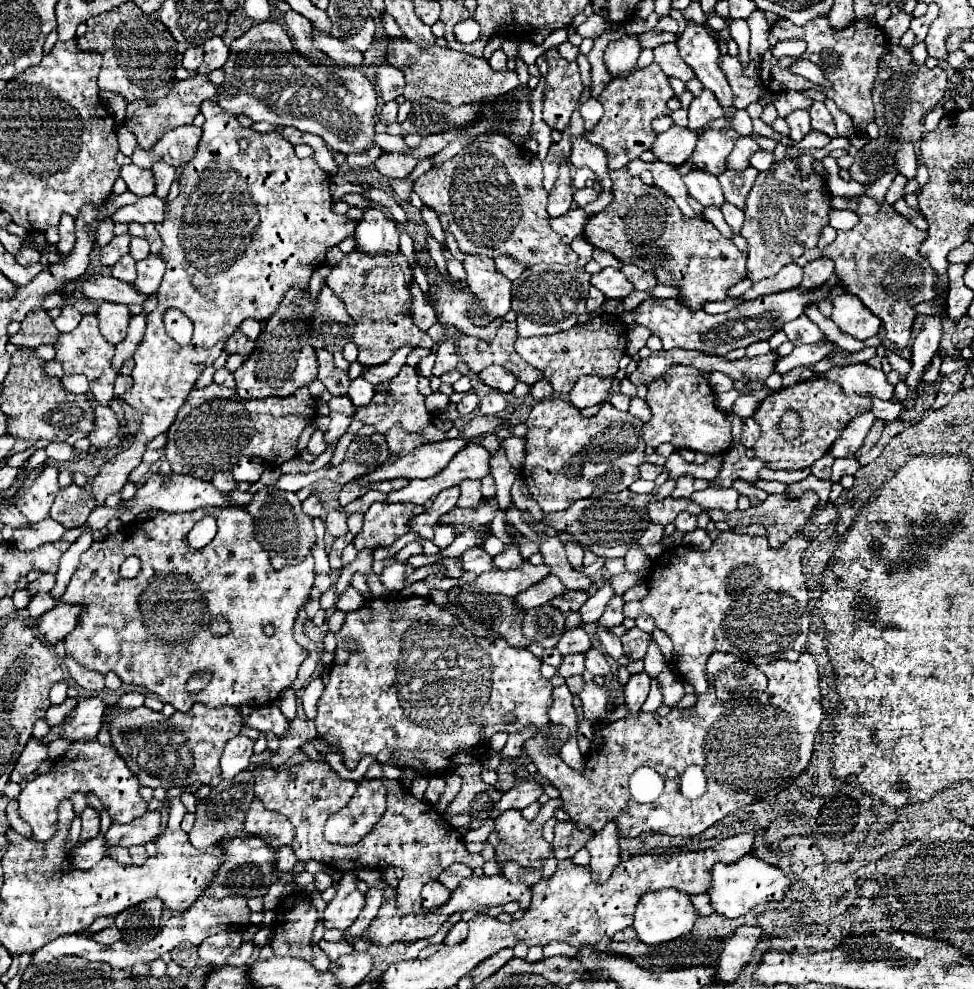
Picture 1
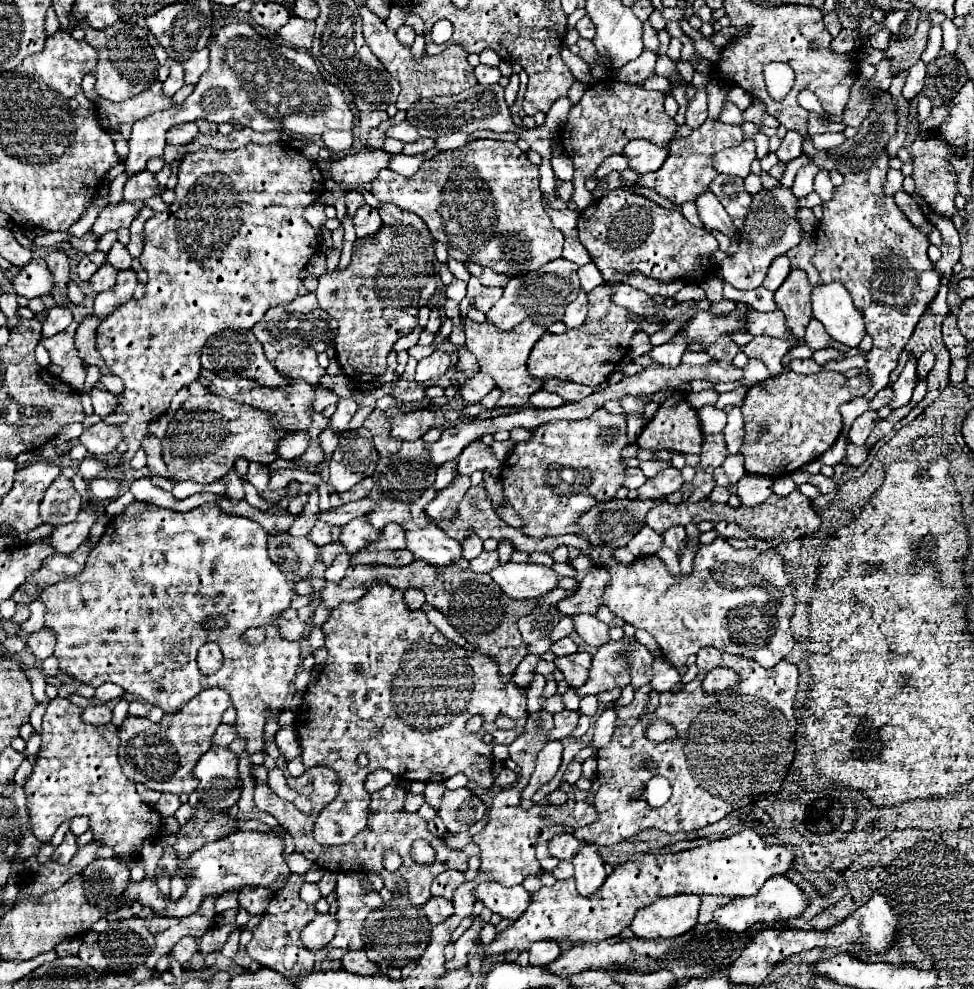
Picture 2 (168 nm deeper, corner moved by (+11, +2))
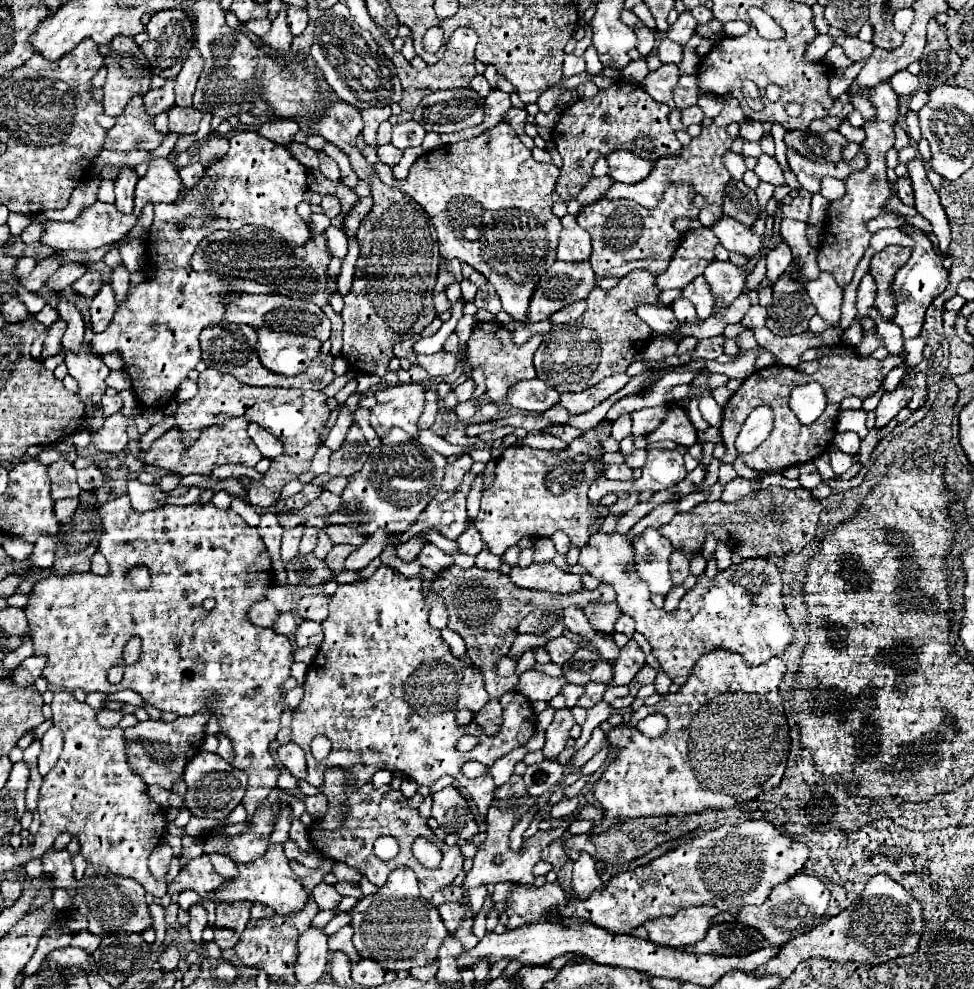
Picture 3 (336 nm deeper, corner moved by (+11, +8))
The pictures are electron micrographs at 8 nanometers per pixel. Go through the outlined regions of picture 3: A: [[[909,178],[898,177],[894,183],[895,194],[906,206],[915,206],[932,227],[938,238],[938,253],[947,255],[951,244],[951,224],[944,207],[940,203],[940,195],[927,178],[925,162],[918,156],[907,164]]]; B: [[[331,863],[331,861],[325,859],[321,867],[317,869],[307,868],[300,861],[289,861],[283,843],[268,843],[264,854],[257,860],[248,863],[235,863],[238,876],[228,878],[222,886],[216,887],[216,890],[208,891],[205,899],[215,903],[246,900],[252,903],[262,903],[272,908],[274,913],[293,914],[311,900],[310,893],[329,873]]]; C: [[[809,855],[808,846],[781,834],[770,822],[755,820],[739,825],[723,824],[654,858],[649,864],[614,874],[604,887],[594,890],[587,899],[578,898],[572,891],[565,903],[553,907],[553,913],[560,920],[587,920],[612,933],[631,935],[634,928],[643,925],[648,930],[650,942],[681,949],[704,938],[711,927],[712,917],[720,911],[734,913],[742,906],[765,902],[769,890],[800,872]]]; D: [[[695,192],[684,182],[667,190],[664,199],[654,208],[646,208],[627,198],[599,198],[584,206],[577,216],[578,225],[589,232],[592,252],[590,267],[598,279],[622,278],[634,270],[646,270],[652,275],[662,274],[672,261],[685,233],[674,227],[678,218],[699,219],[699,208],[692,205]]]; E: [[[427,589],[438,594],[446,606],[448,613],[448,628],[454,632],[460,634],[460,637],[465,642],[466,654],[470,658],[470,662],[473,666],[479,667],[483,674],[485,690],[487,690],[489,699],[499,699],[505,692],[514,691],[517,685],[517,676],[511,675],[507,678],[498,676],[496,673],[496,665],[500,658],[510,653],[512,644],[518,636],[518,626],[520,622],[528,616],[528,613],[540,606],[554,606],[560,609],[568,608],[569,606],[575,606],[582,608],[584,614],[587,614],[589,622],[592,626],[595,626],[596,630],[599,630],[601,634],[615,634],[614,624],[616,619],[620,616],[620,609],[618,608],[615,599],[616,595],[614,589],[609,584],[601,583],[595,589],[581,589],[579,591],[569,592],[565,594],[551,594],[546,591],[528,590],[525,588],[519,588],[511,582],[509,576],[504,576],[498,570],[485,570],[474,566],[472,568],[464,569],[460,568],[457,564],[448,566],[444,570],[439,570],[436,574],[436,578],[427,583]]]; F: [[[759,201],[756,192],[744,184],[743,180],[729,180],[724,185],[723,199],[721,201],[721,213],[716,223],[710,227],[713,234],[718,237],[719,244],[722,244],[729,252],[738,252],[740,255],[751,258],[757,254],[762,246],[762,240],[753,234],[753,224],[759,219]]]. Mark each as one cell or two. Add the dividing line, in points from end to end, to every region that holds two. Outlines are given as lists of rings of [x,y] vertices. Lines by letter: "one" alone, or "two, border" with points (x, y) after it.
A: two, border (909, 178), (913, 192), (915, 205)
B: two, border (289, 861), (289, 867), (300, 881), (302, 888), (309, 894)
C: two, border (720, 910), (709, 904), (689, 905), (671, 915), (646, 919), (643, 924)
D: one
E: two, border (614, 601), (589, 601), (582, 608)
F: two, border (722, 212), (727, 213), (750, 228)

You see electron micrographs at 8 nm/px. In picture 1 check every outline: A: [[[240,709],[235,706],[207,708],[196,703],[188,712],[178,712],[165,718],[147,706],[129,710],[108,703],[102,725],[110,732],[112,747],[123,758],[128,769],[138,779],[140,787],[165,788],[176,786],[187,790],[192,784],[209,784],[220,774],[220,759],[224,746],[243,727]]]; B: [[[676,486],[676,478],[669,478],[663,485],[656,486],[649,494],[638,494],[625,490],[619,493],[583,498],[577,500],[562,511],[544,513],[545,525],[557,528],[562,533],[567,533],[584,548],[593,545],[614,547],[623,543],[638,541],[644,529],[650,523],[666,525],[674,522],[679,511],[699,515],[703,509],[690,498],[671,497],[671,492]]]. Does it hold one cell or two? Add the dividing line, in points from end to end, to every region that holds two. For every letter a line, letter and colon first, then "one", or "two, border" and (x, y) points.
A: one
B: two, border (670, 495), (651, 500), (645, 506), (650, 522)

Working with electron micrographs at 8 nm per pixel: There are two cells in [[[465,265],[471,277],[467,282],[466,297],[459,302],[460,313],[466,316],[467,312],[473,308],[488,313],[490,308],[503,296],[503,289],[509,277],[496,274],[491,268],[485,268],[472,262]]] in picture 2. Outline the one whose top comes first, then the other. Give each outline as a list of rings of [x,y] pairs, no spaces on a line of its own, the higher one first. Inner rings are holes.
[[[472,262],[466,263],[466,270],[471,276],[478,278],[482,286],[487,287],[499,287],[504,289],[507,285],[508,276],[503,276],[503,274],[496,274],[491,268],[485,268],[474,264]]]
[[[471,276],[467,282],[466,297],[459,302],[459,309],[462,316],[466,316],[473,308],[488,313],[490,308],[503,296],[503,289],[499,287],[482,286],[478,278]]]

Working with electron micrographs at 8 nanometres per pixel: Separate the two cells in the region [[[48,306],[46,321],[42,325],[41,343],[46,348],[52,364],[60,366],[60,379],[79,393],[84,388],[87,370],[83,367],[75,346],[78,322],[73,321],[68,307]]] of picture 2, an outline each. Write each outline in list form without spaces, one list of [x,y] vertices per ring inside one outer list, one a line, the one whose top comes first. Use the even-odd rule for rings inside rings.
[[[57,304],[48,306],[46,321],[42,325],[41,339],[51,338],[56,334],[62,333],[66,330],[70,323],[73,321],[72,312],[68,307],[57,306]]]
[[[72,321],[62,333],[41,339],[41,343],[50,355],[52,364],[62,368],[60,379],[81,393],[87,370],[83,367],[75,346],[75,333],[78,325],[78,322]]]

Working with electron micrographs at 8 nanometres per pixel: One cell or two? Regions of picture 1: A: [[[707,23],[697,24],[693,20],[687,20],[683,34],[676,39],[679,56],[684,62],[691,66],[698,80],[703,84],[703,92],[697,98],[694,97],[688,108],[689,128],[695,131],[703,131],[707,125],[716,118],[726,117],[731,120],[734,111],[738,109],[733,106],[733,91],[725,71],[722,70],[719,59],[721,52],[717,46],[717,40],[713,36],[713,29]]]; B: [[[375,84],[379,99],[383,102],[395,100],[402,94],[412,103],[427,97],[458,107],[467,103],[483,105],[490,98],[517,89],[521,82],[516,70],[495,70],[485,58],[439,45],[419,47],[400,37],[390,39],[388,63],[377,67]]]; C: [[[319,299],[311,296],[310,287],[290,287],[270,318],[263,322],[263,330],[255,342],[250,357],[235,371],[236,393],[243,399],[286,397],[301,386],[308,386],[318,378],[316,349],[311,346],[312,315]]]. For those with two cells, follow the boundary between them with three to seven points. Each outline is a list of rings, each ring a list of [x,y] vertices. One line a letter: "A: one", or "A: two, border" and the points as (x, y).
A: two, border (705, 89), (708, 89), (715, 96), (725, 116)
B: two, border (388, 64), (394, 65), (402, 72), (405, 83), (403, 94)
C: one

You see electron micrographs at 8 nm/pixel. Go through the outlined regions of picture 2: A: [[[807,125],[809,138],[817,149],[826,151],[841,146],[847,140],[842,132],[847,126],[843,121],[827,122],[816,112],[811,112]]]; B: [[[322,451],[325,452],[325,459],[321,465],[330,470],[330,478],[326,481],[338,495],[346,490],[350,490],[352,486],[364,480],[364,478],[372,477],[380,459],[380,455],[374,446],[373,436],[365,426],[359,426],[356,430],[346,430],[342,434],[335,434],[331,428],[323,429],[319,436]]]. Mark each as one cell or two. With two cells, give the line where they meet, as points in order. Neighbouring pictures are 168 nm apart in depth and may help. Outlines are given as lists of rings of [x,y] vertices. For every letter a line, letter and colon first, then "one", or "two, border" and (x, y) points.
A: two, border (841, 132), (824, 132), (815, 134), (810, 138)
B: two, border (339, 435), (338, 443), (331, 453), (326, 468)

